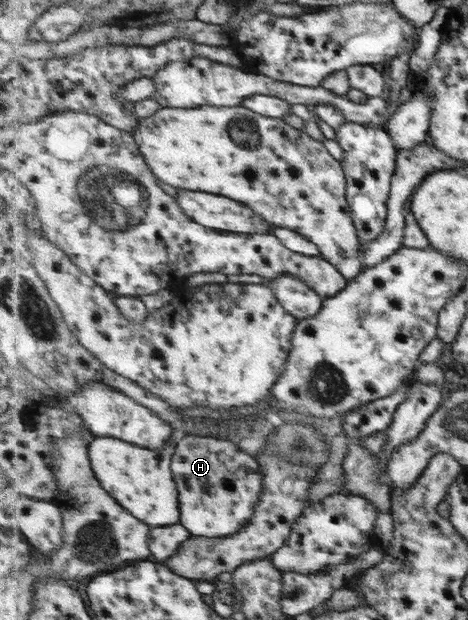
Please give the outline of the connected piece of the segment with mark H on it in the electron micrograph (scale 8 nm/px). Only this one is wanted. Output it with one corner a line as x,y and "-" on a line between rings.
185,435
172,456
172,473
178,483
181,524
196,537
229,537
250,524
265,492
265,475
258,459
227,438

